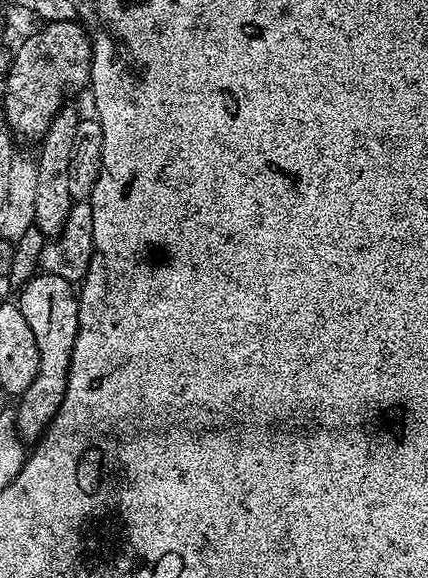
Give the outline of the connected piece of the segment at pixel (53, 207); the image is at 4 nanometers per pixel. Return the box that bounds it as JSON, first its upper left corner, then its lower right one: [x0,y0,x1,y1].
[34,104,79,236]

